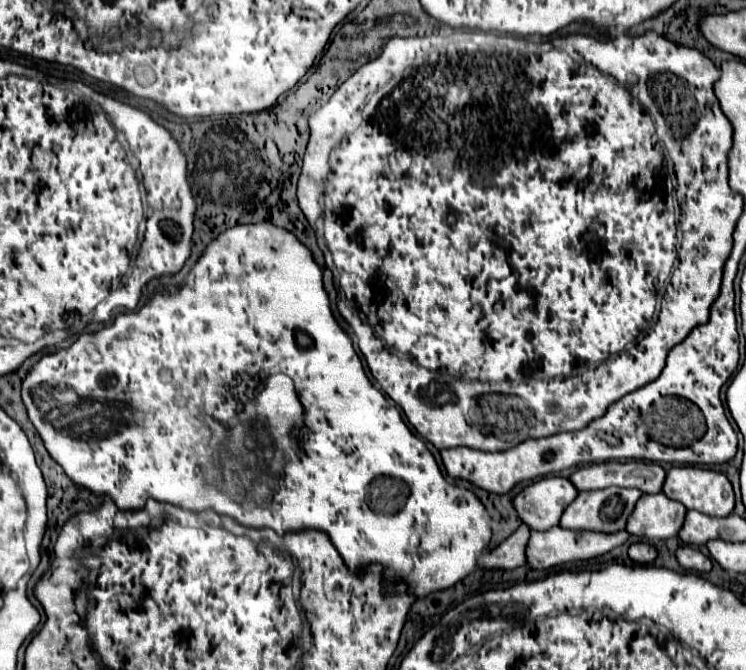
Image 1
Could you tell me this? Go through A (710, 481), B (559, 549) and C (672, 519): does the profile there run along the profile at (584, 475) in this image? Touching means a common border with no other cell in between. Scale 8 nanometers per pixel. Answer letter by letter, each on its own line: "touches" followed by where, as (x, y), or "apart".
A: touches (663, 481)
B: apart
C: touches (652, 494)

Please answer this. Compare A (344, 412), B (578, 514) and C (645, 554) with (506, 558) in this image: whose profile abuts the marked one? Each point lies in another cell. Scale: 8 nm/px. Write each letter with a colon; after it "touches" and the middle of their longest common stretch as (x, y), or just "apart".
A: touches (478, 556)
B: apart
C: apart

